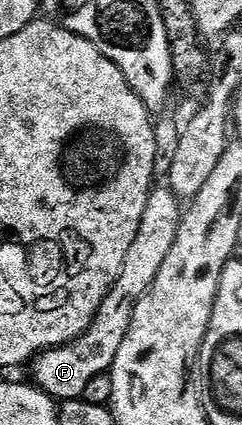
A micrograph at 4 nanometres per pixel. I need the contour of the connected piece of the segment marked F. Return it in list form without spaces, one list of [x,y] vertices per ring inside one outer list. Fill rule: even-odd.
[[[167,186],[153,187],[146,210],[142,210],[138,234],[126,254],[124,269],[113,282],[88,329],[77,340],[41,352],[33,359],[30,366],[33,383],[48,396],[60,402],[79,399],[93,378],[103,372],[111,373],[114,358],[118,358],[118,350],[122,347],[122,338],[126,338],[126,330],[130,330],[134,306],[138,306],[154,278],[158,278],[158,270],[162,270],[162,262],[166,262],[166,254],[170,254],[170,246],[174,246],[174,238],[178,238],[181,219],[182,200]]]

